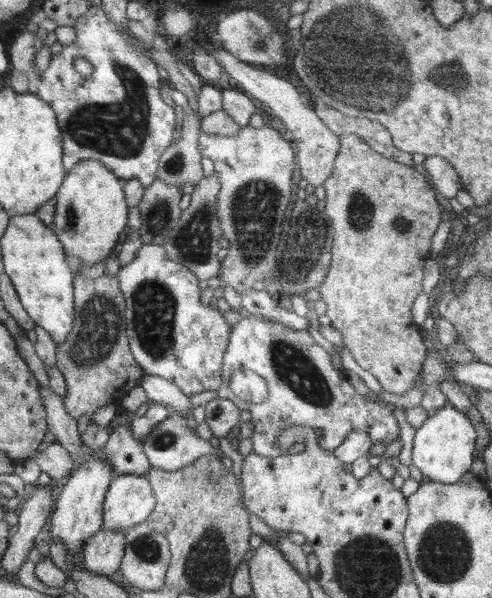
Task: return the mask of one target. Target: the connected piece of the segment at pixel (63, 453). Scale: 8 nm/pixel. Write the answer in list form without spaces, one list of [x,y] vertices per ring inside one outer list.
[[[56,440],[49,443],[44,450],[38,451],[33,458],[51,479],[61,479],[71,474],[73,459],[69,452]]]

